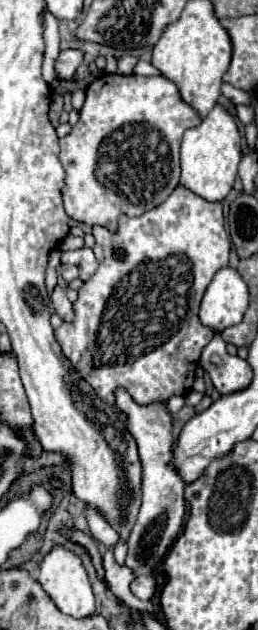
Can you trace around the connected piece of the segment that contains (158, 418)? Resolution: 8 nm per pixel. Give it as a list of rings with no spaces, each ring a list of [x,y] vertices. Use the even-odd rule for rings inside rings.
[[[117,389],[115,395],[117,395],[117,409],[127,415],[127,429],[137,441],[139,457],[143,463],[143,503],[141,503],[137,521],[129,533],[129,541],[127,541],[129,551],[127,551],[125,565],[135,573],[135,579],[131,581],[133,595],[139,599],[151,599],[157,587],[155,569],[163,563],[169,547],[175,543],[183,527],[185,483],[181,481],[177,471],[169,465],[173,457],[173,437],[171,437],[173,419],[171,419],[167,405],[153,403],[153,405],[141,407],[123,389]]]

